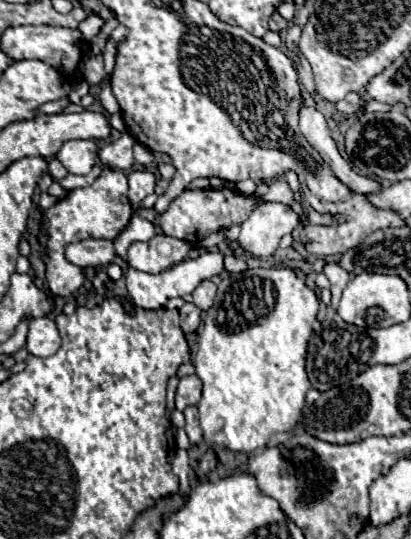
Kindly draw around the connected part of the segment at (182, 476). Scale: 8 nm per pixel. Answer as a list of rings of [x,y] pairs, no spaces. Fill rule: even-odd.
[[[176,450],[172,460],[172,471],[178,476],[178,480],[180,480],[180,492],[178,492],[178,496],[182,496],[182,494],[186,494],[190,490],[190,474],[192,471],[186,450]]]

